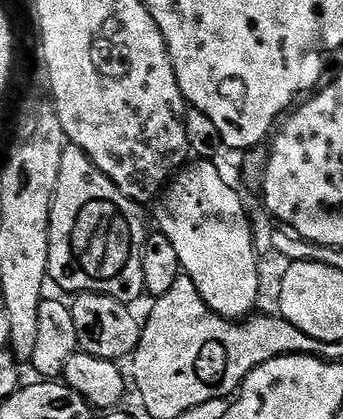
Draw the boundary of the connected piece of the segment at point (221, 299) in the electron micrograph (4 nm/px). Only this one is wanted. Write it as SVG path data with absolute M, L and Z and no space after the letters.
M196 159L177 171L155 204L156 223L160 226L157 227L159 234L170 237L170 245L174 245L174 250L178 252L180 270L190 277L190 281L194 281L194 289L198 289L202 301L222 318L240 321L257 310L260 267L256 264L256 247L252 244L252 227L248 224L244 203L239 193L224 180L216 165L207 159Z

